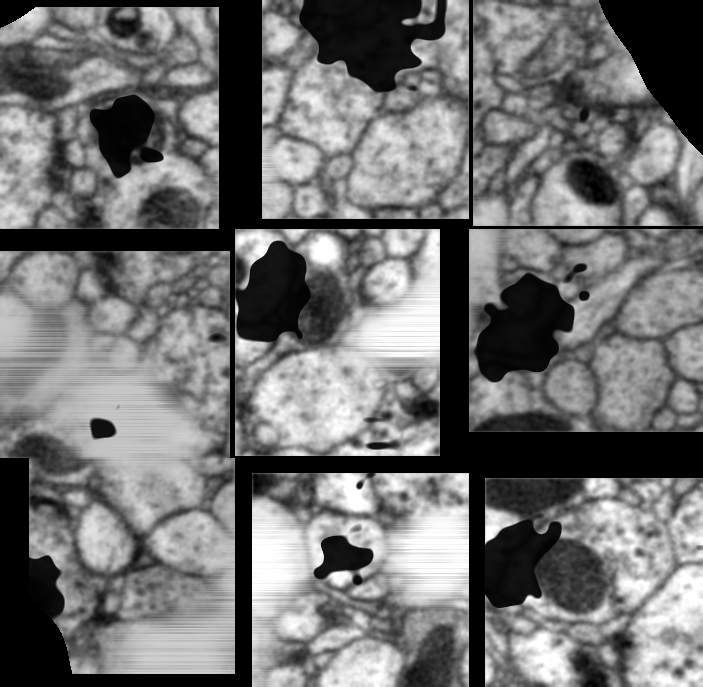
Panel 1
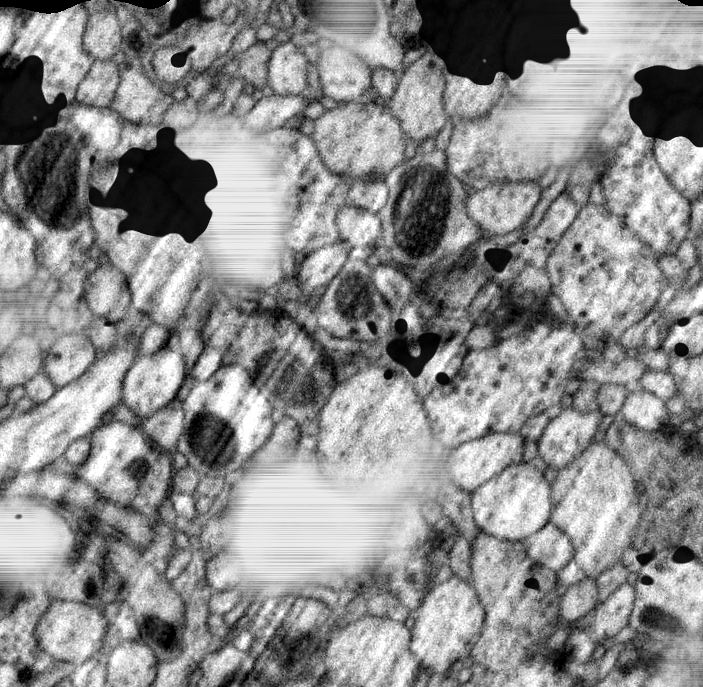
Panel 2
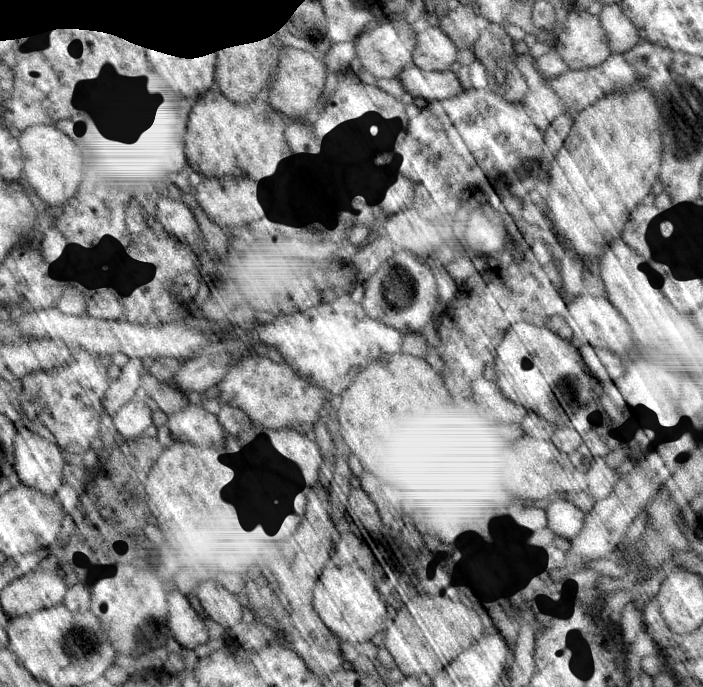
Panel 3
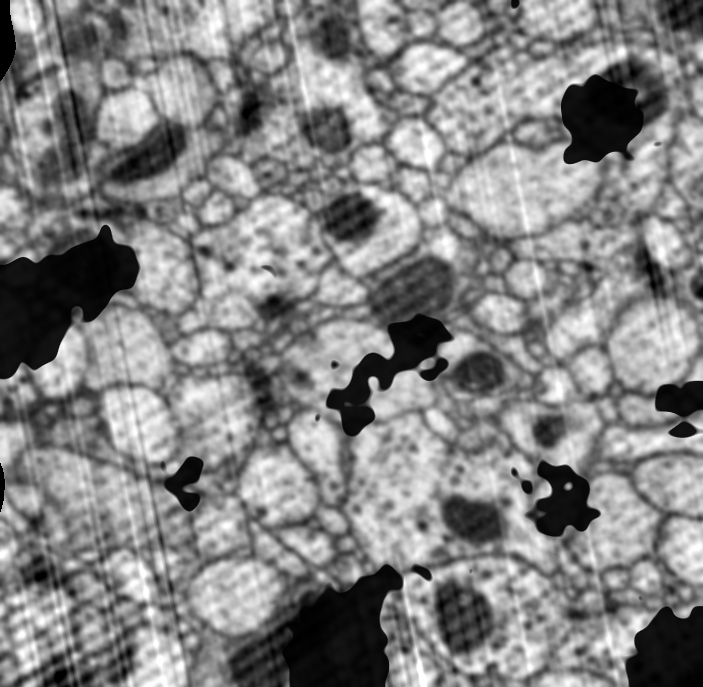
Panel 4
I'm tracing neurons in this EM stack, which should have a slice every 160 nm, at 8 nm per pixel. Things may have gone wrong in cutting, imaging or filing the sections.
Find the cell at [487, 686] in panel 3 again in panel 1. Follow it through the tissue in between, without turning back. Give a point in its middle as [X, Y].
[106, 546]

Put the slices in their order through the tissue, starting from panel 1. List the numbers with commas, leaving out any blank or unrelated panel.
1, 4, 2, 3

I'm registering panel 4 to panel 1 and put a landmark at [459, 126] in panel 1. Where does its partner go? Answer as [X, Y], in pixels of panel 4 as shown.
[569, 197]

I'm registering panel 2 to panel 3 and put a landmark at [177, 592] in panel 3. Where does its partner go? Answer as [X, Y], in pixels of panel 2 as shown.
[617, 576]

